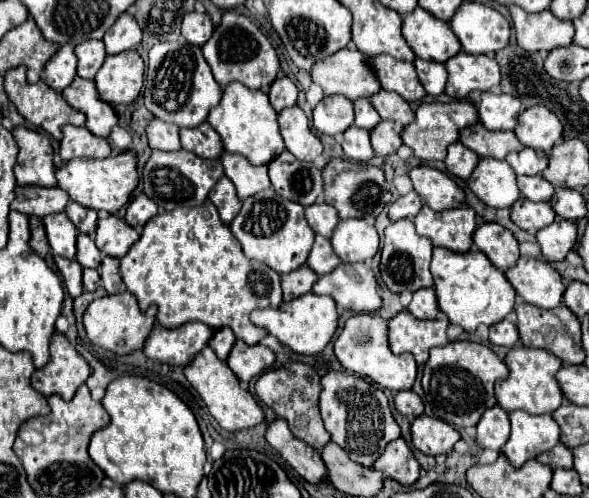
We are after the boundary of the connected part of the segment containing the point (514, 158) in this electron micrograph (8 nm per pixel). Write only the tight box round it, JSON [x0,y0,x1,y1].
[505,149,549,175]

